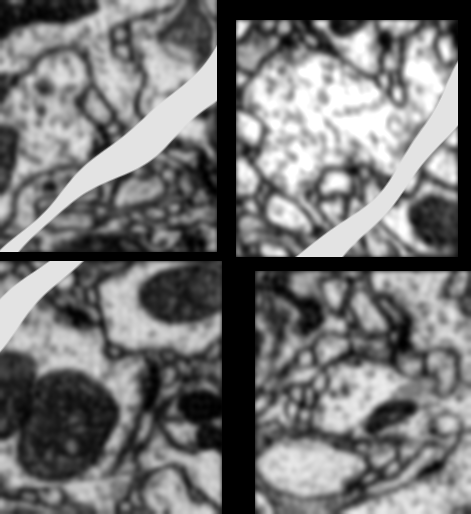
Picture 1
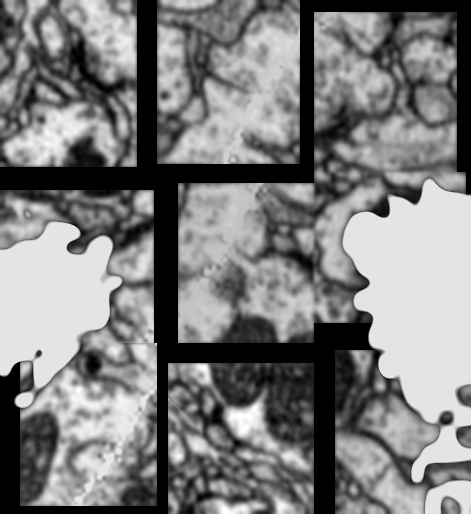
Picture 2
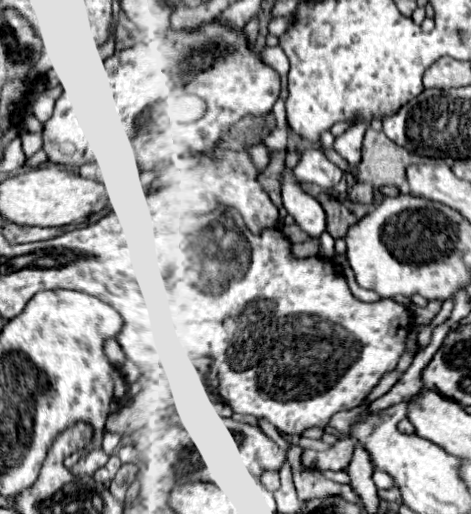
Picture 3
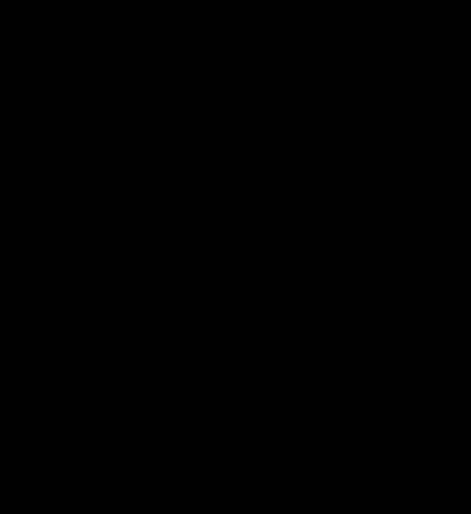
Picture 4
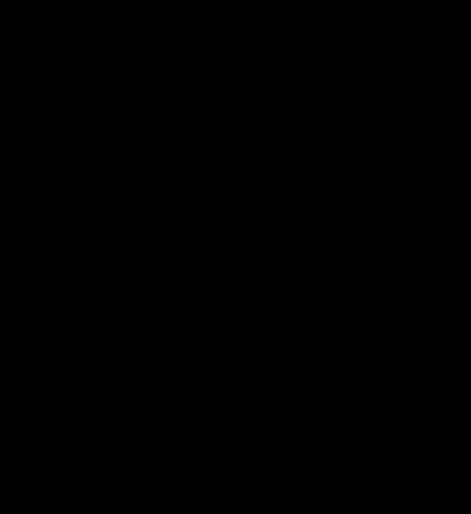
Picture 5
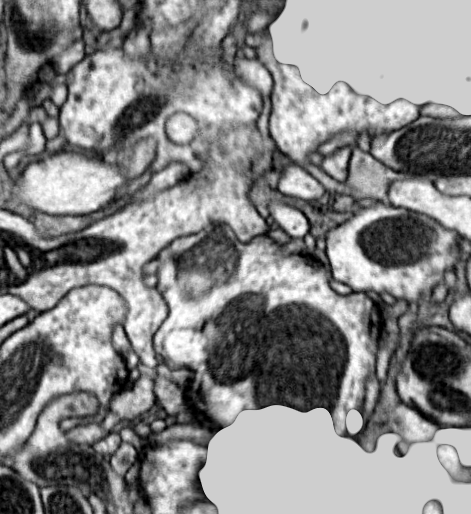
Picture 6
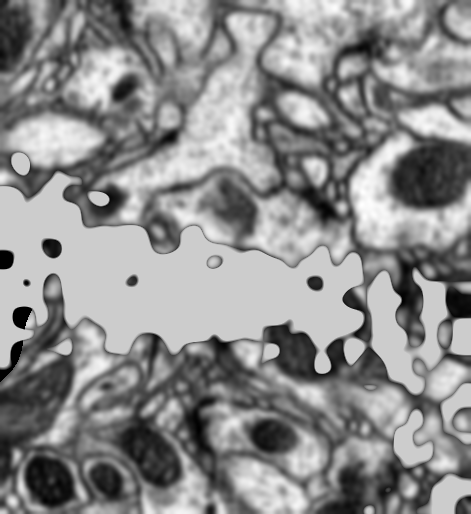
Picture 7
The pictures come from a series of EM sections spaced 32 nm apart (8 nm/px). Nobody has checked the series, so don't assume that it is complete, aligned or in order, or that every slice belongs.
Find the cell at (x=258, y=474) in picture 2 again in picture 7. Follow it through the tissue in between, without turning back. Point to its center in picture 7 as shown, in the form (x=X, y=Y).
(x=288, y=407)

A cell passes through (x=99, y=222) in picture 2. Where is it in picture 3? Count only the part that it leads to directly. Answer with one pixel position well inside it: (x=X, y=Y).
(x=149, y=151)

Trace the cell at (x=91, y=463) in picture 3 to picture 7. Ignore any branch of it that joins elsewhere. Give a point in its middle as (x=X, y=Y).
(x=101, y=419)

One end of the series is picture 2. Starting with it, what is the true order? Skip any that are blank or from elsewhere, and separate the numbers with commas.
2, 7, 1, 6, 3

